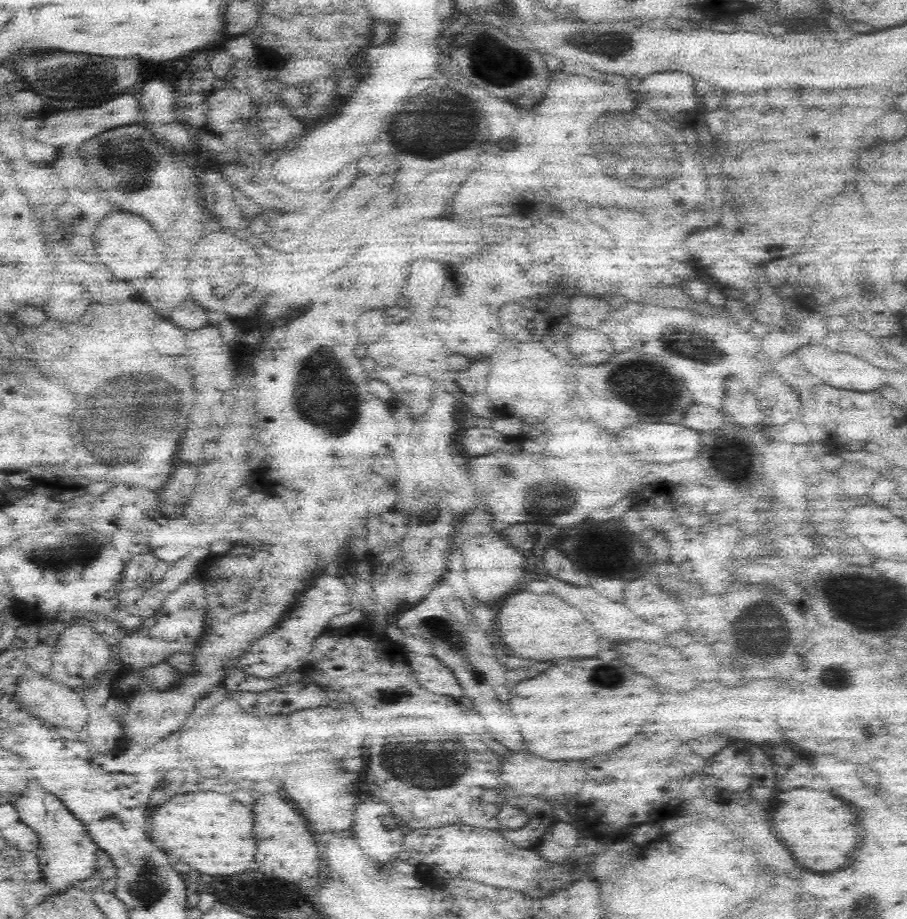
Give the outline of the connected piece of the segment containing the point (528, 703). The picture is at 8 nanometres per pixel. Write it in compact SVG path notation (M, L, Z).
M596 658L586 660L570 660L564 664L556 664L552 668L542 666L546 670L538 674L536 678L524 680L516 684L510 692L510 708L516 714L520 724L520 734L524 738L526 750L534 756L540 756L546 760L586 760L598 754L608 754L618 750L620 746L628 744L634 734L640 732L640 726L646 722L646 714L652 714L656 706L656 690L660 690L650 677L635 672L630 666L614 660L614 662L602 662Z

